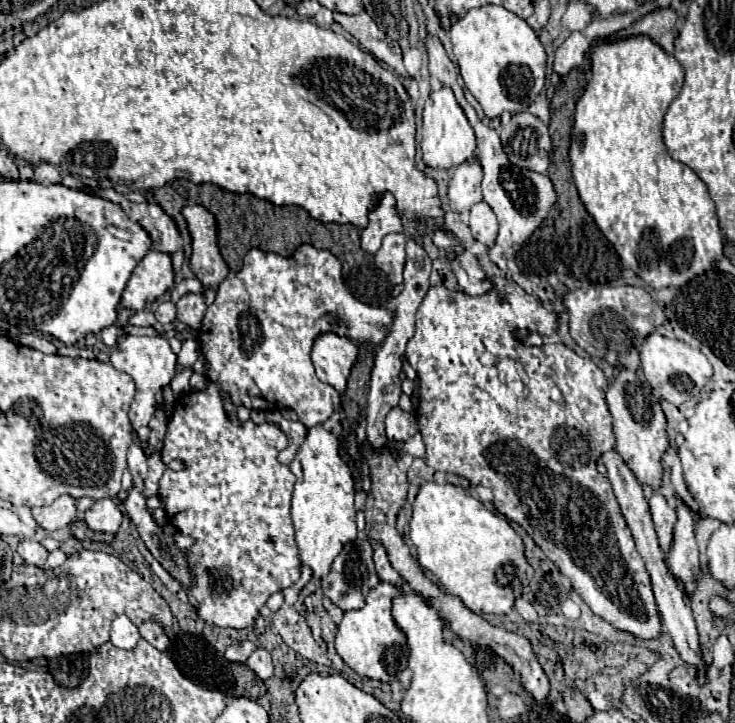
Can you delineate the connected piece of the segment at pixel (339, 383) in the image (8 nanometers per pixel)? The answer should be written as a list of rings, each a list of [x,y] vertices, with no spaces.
[[[321,333],[313,343],[311,359],[317,377],[343,393],[351,367],[357,361],[357,347],[347,337],[339,337],[335,333]]]

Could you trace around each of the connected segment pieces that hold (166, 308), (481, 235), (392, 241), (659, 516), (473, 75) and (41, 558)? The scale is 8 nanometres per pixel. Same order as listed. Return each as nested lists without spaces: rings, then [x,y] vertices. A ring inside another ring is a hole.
[[[165,301],[165,303],[161,303],[161,305],[157,307],[155,317],[157,317],[157,321],[159,321],[161,325],[167,325],[167,323],[173,323],[173,321],[175,321],[175,313],[177,313],[175,303]]]
[[[481,201],[477,205],[471,207],[471,233],[475,237],[475,241],[483,243],[487,249],[491,249],[495,245],[495,237],[497,237],[497,217],[493,213],[493,209]]]
[[[389,233],[383,237],[381,249],[375,253],[375,265],[387,273],[393,285],[403,281],[403,265],[405,265],[405,235]]]
[[[659,493],[651,495],[651,517],[655,523],[659,545],[661,545],[663,553],[669,553],[671,543],[673,543],[673,527],[677,523],[677,513],[673,507],[667,505],[665,497]]]
[[[483,5],[483,7],[467,11],[467,15],[461,17],[451,27],[451,45],[453,45],[453,53],[457,57],[465,87],[481,103],[487,117],[497,117],[503,111],[509,111],[509,113],[527,111],[531,99],[535,99],[545,85],[545,49],[543,49],[537,33],[527,25],[525,19],[517,17],[515,13],[507,11],[505,7]]]
[[[31,539],[21,541],[19,547],[17,547],[17,553],[25,559],[25,563],[35,565],[35,567],[43,567],[45,561],[47,561],[47,555],[49,555],[47,549],[45,549],[41,543],[31,541]]]

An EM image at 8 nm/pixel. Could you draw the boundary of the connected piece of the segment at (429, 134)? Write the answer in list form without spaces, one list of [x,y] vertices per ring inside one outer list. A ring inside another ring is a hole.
[[[443,87],[441,91],[433,91],[429,95],[429,101],[425,103],[421,149],[423,149],[425,165],[433,167],[433,169],[453,169],[461,163],[467,163],[477,153],[475,133],[463,113],[463,109],[459,107],[455,95],[447,87]]]

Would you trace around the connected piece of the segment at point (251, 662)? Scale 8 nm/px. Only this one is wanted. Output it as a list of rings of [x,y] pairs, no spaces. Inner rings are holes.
[[[255,649],[253,655],[247,659],[247,665],[265,681],[273,675],[273,661],[271,661],[271,655],[267,649]]]

